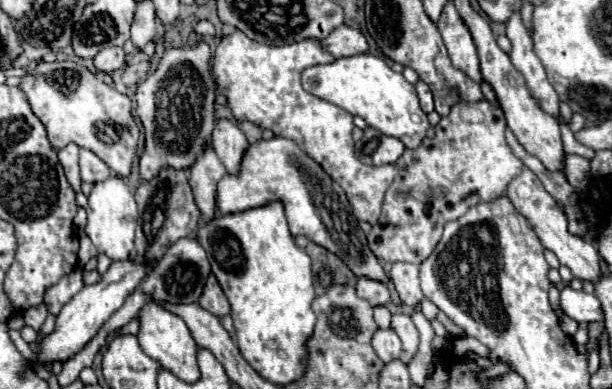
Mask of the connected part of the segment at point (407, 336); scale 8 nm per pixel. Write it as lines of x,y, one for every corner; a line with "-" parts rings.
398,313
398,315
392,317
392,329
396,331
396,335
402,341
400,361
404,365
408,365
414,359
416,351
418,351
418,329
412,323
412,319
408,315
402,315
402,313

